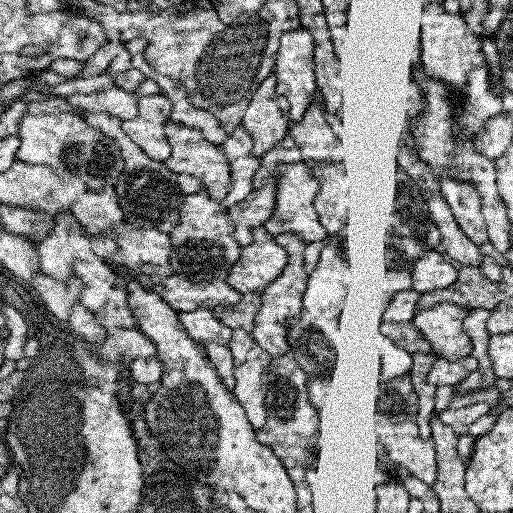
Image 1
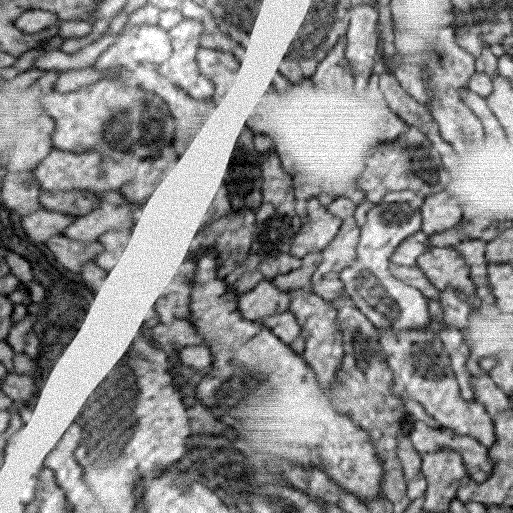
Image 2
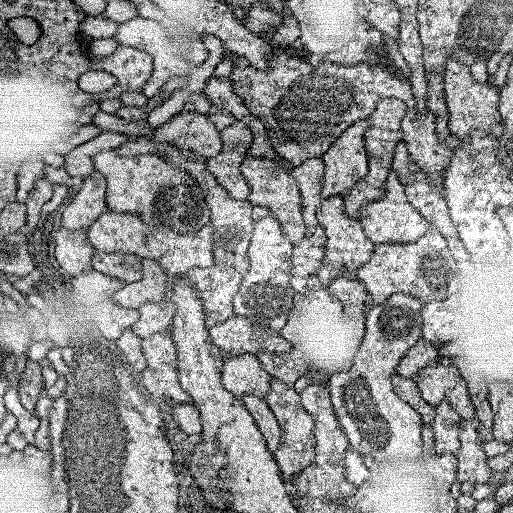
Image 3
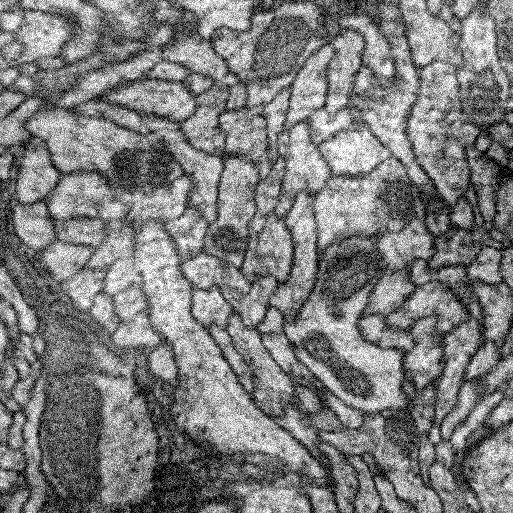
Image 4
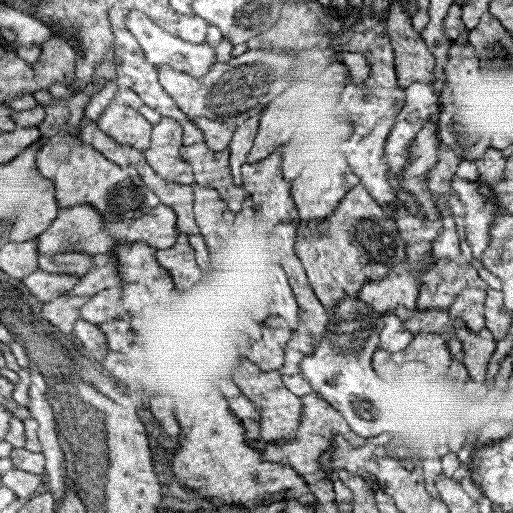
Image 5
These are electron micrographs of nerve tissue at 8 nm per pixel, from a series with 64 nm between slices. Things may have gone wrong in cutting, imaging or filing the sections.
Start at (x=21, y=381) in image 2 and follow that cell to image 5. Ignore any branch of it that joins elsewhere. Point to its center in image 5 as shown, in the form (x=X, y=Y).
(x=33, y=463)

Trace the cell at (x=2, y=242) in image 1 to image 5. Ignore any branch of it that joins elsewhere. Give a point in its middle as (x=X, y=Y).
(x=47, y=287)

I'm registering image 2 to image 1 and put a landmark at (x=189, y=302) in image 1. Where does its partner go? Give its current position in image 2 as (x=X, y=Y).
(x=255, y=284)

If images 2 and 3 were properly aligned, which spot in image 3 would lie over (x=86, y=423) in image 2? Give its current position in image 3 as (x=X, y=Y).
(x=77, y=490)

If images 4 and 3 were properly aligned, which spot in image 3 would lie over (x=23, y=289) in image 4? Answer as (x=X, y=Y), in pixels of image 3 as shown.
(x=54, y=302)

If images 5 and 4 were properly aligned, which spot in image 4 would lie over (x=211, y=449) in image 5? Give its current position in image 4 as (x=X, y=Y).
(x=211, y=388)

